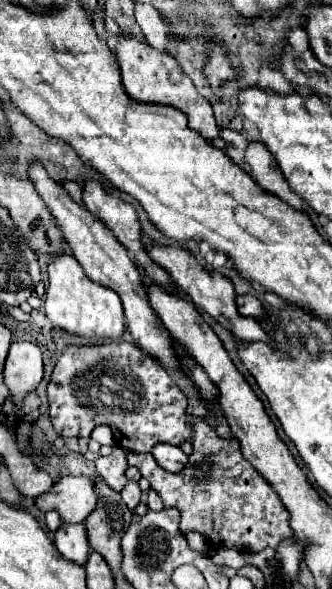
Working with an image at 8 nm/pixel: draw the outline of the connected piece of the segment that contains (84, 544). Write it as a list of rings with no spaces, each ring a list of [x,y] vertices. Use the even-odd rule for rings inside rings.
[[[62,524],[56,532],[54,544],[64,560],[84,566],[90,556],[90,544],[84,524]]]

